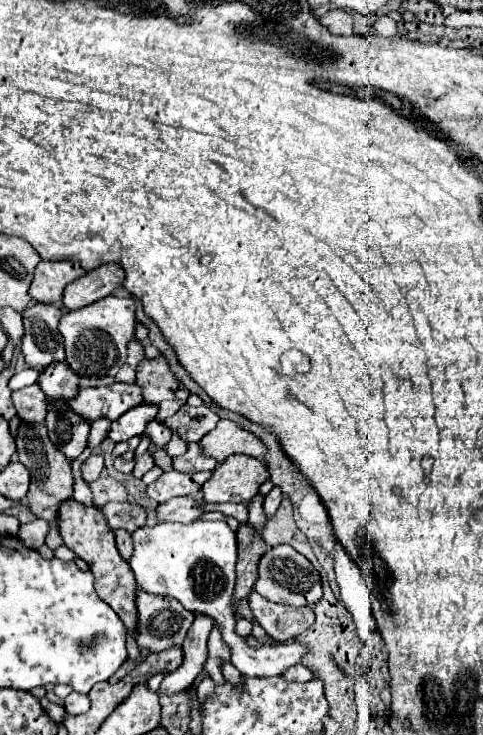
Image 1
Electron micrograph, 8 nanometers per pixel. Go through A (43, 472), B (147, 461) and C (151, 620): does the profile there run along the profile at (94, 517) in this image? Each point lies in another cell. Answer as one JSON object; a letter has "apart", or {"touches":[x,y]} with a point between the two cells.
{"A":{"touches":[58,508]},"B":"apart","C":{"touches":[136,613]}}

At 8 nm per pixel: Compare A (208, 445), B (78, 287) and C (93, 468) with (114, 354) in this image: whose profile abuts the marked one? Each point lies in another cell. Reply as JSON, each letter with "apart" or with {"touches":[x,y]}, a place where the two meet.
{"A":"apart","B":{"touches":[88,304]},"C":"apart"}

